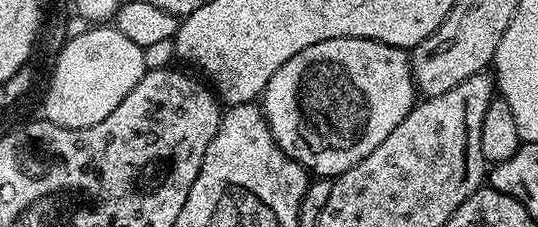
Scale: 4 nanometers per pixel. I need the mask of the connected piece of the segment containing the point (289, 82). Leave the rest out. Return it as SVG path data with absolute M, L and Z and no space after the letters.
M330 39L321 41L317 45L309 45L309 49L301 49L301 53L297 53L297 57L289 57L289 61L285 61L285 65L281 65L281 69L277 69L277 73L273 73L269 85L261 96L263 116L267 118L267 124L279 148L289 158L297 160L300 165L306 167L308 172L319 177L338 177L353 165L357 165L357 161L369 157L369 153L373 153L373 149L377 149L377 145L381 145L381 141L385 141L385 137L389 137L389 133L393 133L393 129L397 129L397 125L410 113L416 102L417 92L415 78L411 72L410 54L404 48L385 45L381 41L372 39Z

